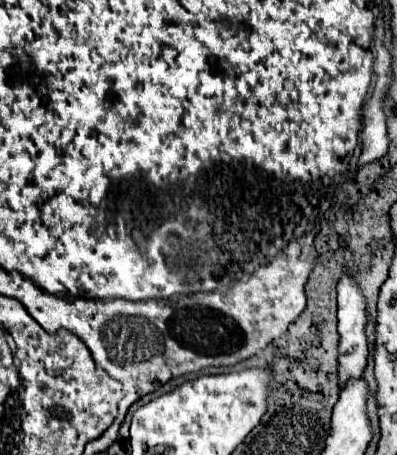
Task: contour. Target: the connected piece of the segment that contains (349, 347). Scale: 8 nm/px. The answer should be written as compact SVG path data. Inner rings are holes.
M344 276L338 284L338 334L340 334L340 344L338 344L338 386L340 390L346 388L350 380L356 380L362 376L366 358L368 358L368 344L366 344L366 312L364 312L364 294L358 288L358 284L350 278Z

